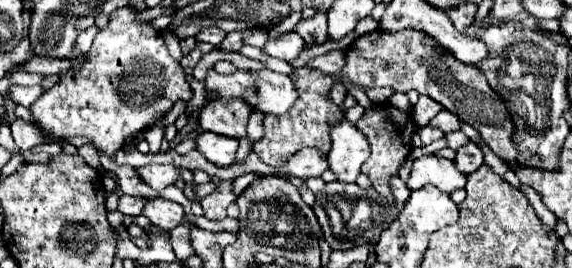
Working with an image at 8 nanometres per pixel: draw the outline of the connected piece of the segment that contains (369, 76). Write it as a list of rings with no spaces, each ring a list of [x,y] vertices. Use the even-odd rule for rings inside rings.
[[[376,29],[374,33],[358,37],[346,51],[346,65],[340,71],[340,77],[364,89],[392,87],[402,93],[416,89],[420,95],[432,97],[436,103],[444,105],[444,109],[458,115],[460,121],[472,125],[480,133],[484,143],[500,159],[504,159],[510,165],[516,163],[518,153],[516,153],[516,145],[512,143],[514,125],[506,105],[490,89],[484,75],[480,75],[476,67],[460,63],[456,57],[440,49],[440,45],[428,35],[424,35],[422,31],[406,29],[398,33],[388,33]]]

